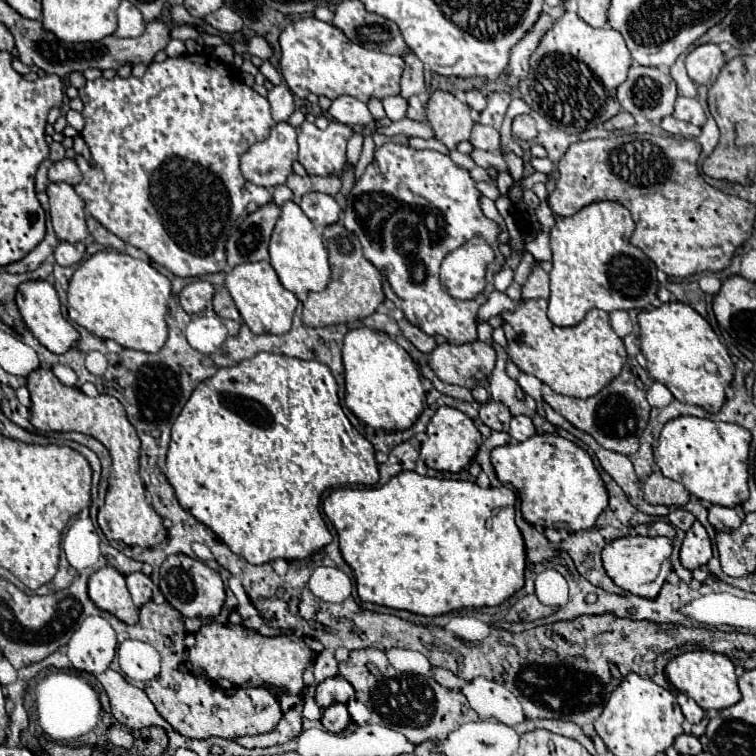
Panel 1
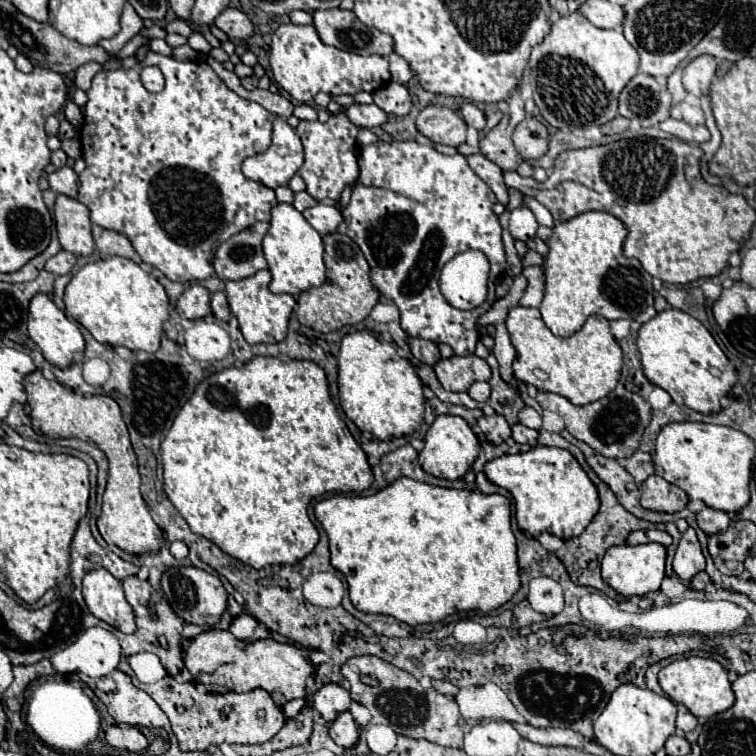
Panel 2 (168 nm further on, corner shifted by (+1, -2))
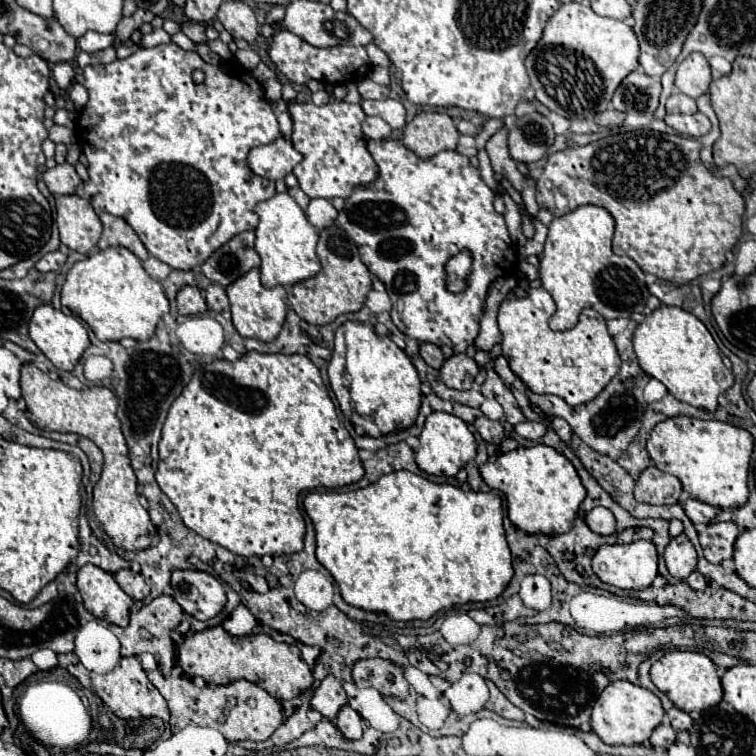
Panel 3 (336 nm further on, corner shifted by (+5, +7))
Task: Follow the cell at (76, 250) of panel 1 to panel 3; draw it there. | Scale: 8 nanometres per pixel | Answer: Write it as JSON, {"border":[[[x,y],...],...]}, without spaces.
{"border":[[[58,249],[58,251],[46,253],[46,255],[36,263],[36,269],[38,269],[38,271],[42,271],[42,273],[58,271],[64,263],[66,263],[66,253],[62,253],[62,251]]]}

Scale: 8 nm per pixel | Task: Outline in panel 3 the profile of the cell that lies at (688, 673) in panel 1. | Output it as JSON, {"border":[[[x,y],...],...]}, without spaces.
{"border":[[[670,651],[670,653],[666,653],[662,659],[658,659],[652,665],[650,677],[652,677],[654,685],[660,691],[664,691],[678,709],[682,709],[686,713],[702,711],[712,705],[718,705],[724,695],[720,677],[716,673],[716,665],[712,663],[710,657],[706,657],[704,653],[698,653],[698,651]]]}

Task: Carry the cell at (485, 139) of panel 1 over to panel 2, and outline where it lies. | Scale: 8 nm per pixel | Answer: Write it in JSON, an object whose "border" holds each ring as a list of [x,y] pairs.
{"border":[[[516,90],[510,98],[510,112],[500,120],[500,124],[488,132],[488,136],[480,142],[482,154],[498,164],[504,172],[516,170],[520,164],[520,156],[512,144],[512,132],[514,128],[526,118],[524,112],[524,100],[520,98],[520,90]]]}

